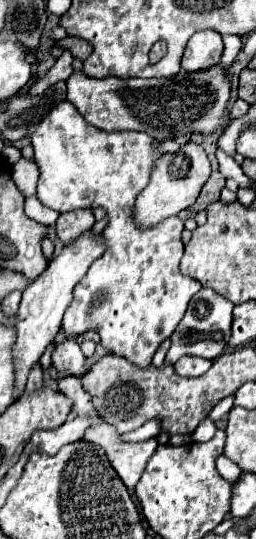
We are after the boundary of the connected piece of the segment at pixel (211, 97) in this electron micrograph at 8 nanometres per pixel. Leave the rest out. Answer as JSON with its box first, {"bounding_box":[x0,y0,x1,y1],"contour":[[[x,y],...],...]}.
{"bounding_box":[66,63,230,141],"contour":[[[220,63],[194,73],[182,69],[170,79],[94,79],[74,71],[66,85],[68,101],[90,125],[102,131],[142,131],[158,141],[192,133],[212,135],[222,123],[230,97],[230,77]]]}

